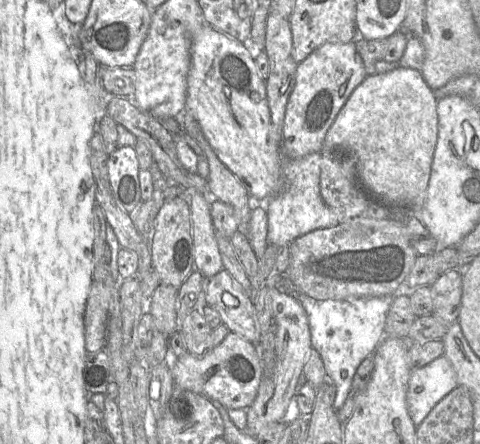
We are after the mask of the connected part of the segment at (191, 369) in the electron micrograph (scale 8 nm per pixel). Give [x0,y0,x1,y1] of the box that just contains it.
[171,331,263,409]

